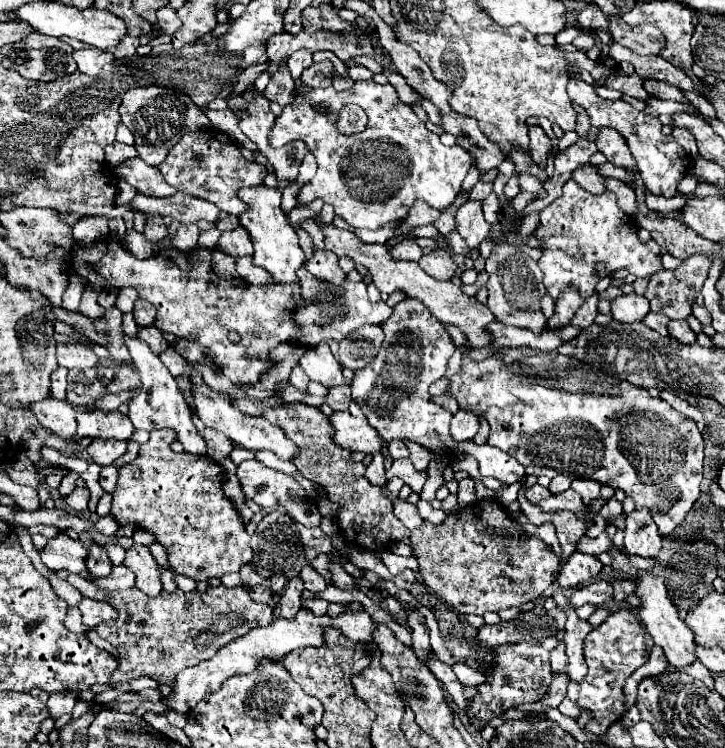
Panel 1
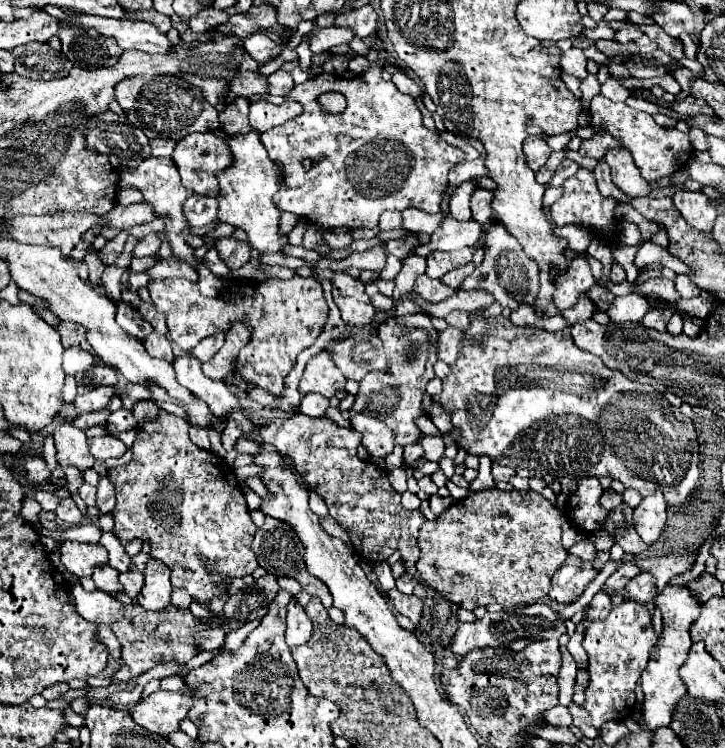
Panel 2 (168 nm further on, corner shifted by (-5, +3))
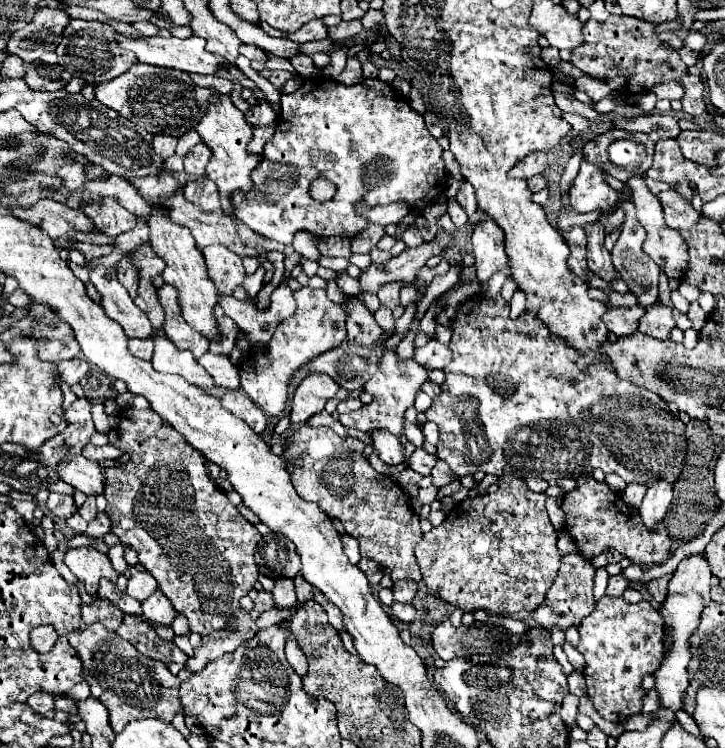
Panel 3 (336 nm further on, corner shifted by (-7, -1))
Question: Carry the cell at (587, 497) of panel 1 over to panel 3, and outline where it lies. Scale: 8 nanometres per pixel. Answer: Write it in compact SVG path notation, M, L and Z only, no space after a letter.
M590 473L580 475L576 479L576 489L564 495L562 511L566 513L566 531L572 535L576 549L584 559L592 559L600 553L608 553L608 549L616 549L632 563L640 567L652 567L664 563L670 557L672 541L664 523L660 523L656 531L648 531L638 515L640 511L628 507L618 493L610 491L606 483L596 481Z

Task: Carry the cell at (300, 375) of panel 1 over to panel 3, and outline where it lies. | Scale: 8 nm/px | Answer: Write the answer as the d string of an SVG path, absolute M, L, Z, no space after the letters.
M322 410L318 415L314 415L314 417L310 417L308 425L313 427L328 426L340 437L347 436L346 428L331 415L328 415L328 412L325 410Z

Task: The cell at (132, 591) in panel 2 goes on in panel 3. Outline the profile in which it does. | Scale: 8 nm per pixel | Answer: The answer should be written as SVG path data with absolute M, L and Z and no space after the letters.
M132 571L132 577L128 579L128 595L138 599L138 601L144 601L148 599L154 591L158 589L158 583L156 579L152 579L152 575L148 575L146 571Z

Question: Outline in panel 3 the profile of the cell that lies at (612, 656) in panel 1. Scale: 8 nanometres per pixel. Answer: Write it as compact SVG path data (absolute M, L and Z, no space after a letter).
M604 595L578 631L578 651L586 659L584 677L594 709L608 721L626 721L630 715L640 713L642 697L646 695L642 689L642 677L654 673L662 663L664 621L660 619L658 607L650 601L630 605L622 597Z

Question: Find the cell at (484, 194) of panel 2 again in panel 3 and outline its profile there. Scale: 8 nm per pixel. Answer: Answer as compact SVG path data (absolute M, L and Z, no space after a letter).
M462 181L456 197L454 197L468 215L474 215L476 209L478 209L478 203L476 203L476 195L474 195L474 187L468 183L468 181Z

